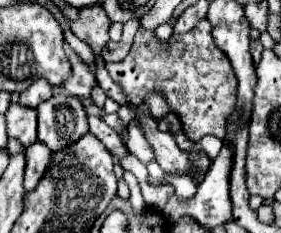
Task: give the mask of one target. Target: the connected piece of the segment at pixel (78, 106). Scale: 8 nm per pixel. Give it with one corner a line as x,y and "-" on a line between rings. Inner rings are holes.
54,94
38,108
38,140
52,152
76,142
88,132
88,114
80,98
72,94

